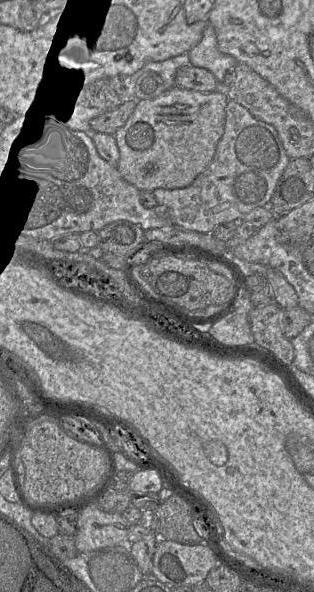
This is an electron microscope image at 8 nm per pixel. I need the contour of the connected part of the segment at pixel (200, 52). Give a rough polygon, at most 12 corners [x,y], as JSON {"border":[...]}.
{"border":[[210,23],[188,54],[190,65],[209,70],[221,84],[238,64],[218,49]]}

